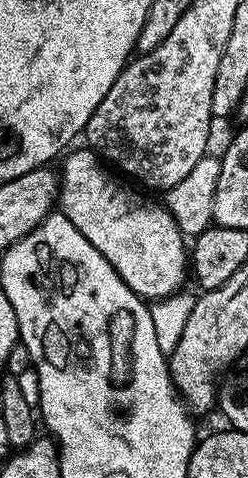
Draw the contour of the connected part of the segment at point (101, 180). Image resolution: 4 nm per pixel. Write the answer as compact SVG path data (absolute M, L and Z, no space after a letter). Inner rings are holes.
M68 150L62 156L63 171L58 172L57 203L61 214L81 229L89 245L113 265L125 285L140 299L154 301L174 295L184 286L183 278L189 275L189 247L183 244L185 236L177 221L162 202L142 203L135 196L134 186L118 183L94 150L75 150Z

